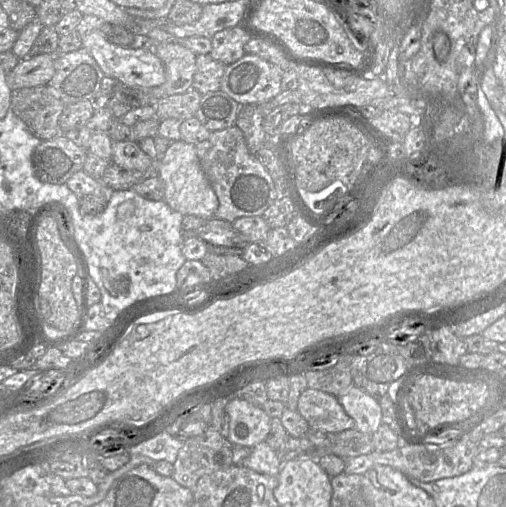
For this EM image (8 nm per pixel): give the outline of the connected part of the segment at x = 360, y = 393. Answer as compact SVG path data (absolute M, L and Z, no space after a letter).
M352 382L347 392L337 396L345 412L354 420L354 429L373 435L382 424L382 410L378 399Z

